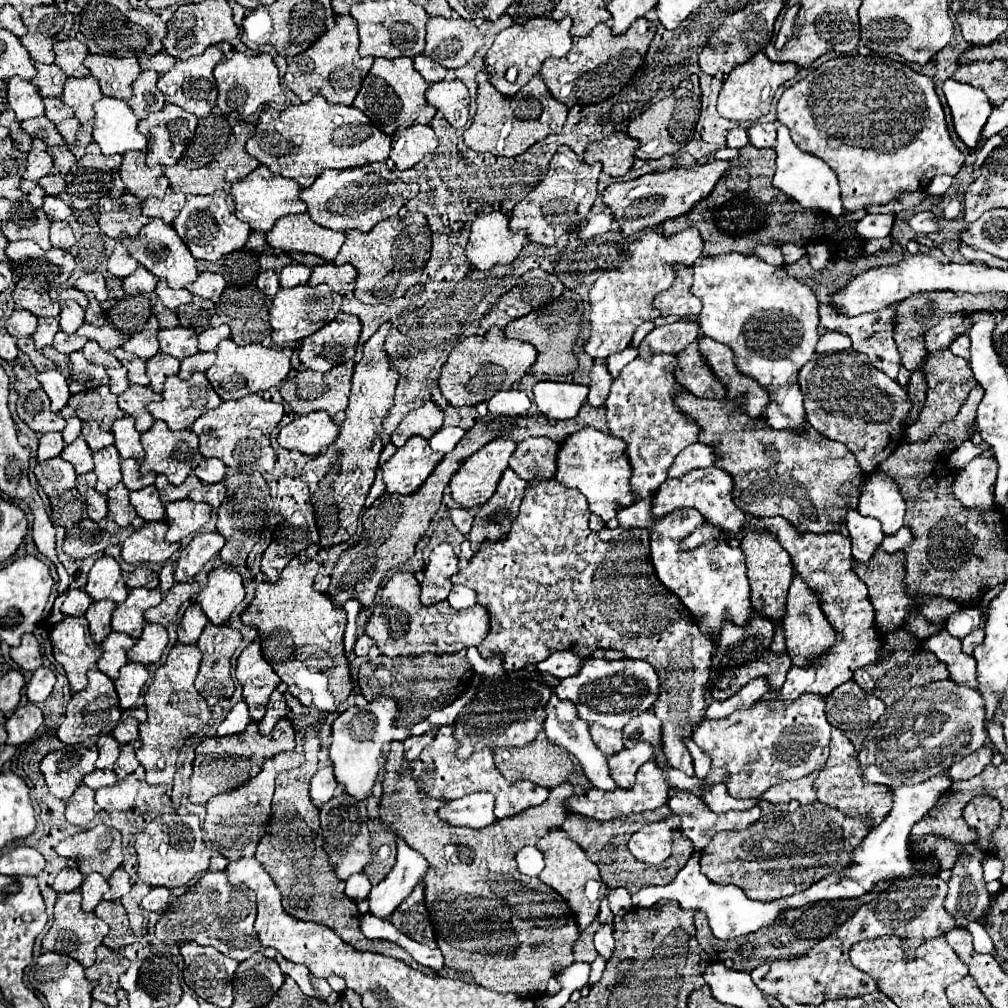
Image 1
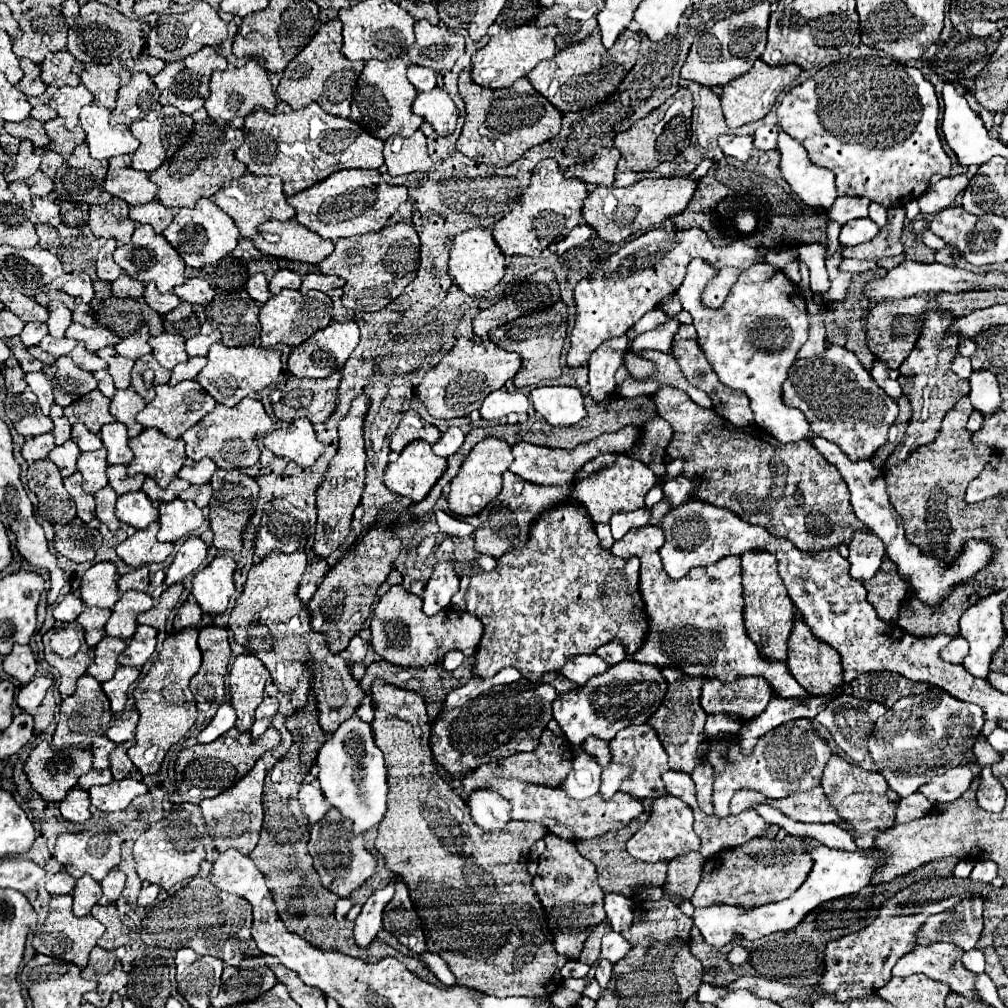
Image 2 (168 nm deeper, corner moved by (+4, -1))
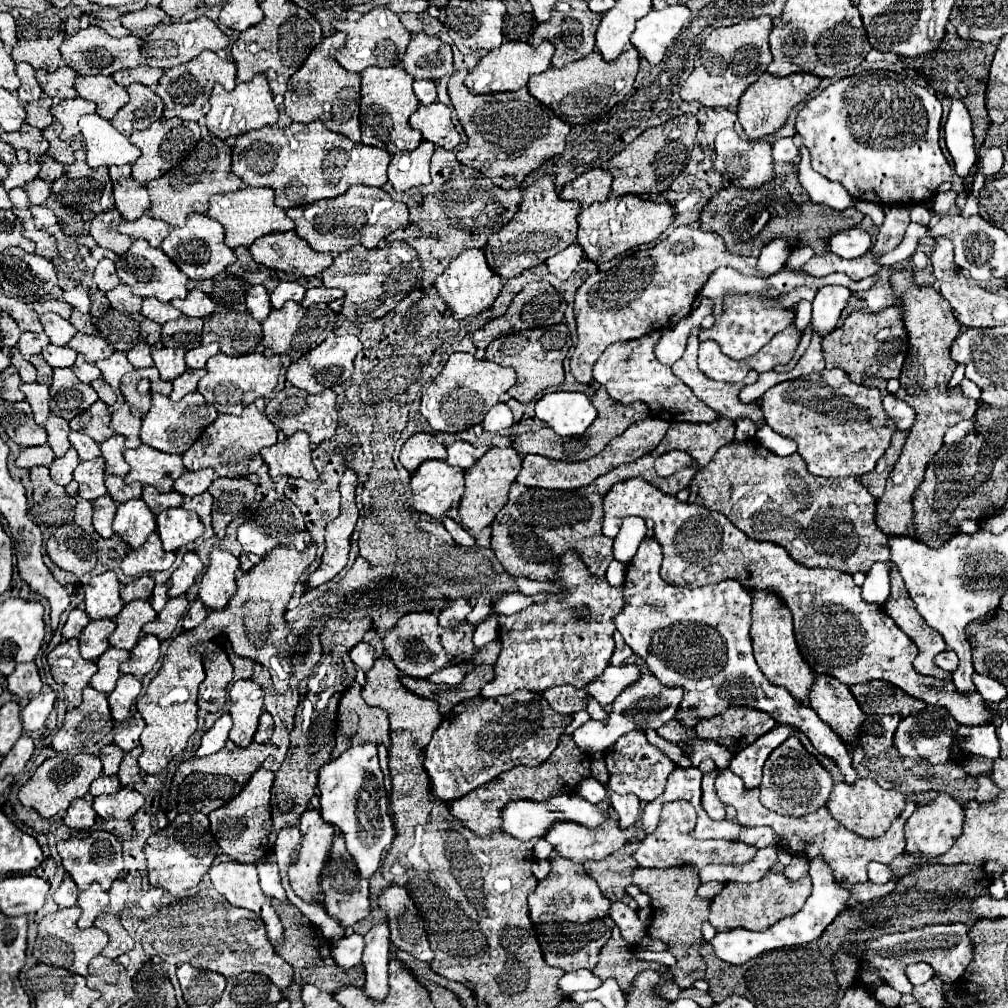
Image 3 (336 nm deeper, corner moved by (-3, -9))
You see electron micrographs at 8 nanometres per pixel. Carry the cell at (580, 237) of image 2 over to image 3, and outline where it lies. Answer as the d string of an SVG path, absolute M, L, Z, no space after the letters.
M572 244L566 250L558 252L556 256L548 258L546 260L546 266L548 266L548 272L550 274L558 276L560 280L568 280L580 260L582 260L582 248L576 246L576 244Z

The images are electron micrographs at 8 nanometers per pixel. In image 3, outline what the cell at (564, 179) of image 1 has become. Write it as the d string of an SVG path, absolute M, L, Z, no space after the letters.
M550 176L538 178L534 184L524 188L522 202L514 218L502 230L494 232L488 238L484 254L490 270L494 270L494 274L502 278L514 278L520 276L524 270L538 266L546 258L562 252L564 248L576 242L578 214L580 214L580 204L560 200L554 184L550 182Z

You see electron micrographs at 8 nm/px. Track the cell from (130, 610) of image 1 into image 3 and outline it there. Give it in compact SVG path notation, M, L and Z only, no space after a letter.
M134 600L130 604L126 604L122 608L122 612L118 614L116 622L116 630L110 634L108 642L114 648L122 648L122 650L132 650L140 638L142 626L146 622L152 622L156 618L156 612L152 610L148 600Z

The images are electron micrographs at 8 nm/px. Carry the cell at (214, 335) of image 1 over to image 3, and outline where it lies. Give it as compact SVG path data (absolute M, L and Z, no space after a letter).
M210 344L210 346L198 346L198 348L192 348L186 352L186 366L188 368L204 368L206 366L206 360L214 354L218 354L220 348L218 344Z

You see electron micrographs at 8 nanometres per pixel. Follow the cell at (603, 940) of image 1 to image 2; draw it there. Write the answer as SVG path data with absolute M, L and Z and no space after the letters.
M601 958L601 960L597 962L597 966L595 966L595 978L597 978L597 982L599 982L601 988L607 986L607 982L609 982L609 978L611 978L611 962L609 962L609 960Z

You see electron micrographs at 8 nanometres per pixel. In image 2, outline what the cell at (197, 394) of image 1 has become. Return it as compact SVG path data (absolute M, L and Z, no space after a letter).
M183 380L177 386L171 384L163 384L163 386L155 386L157 396L137 414L137 420L145 426L145 428L159 428L161 432L165 432L169 438L179 438L187 428L191 428L193 424L197 424L205 414L209 414L215 408L215 400L211 394L207 394L203 390L203 386L199 386L197 380Z

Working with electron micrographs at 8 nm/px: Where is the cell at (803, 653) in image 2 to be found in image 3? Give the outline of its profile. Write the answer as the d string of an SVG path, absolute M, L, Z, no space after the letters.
M814 674L814 688L810 692L810 708L846 742L858 746L860 726L866 714L858 708L850 688L826 674Z

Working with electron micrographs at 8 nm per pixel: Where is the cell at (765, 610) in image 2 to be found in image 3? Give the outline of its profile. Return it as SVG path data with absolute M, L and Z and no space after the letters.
M754 592L752 598L752 646L754 646L754 656L756 662L762 670L762 674L768 678L770 684L786 688L798 702L806 702L810 688L814 684L812 670L808 664L802 660L794 630L792 630L792 614L790 610L782 604L782 600L776 594L770 592Z

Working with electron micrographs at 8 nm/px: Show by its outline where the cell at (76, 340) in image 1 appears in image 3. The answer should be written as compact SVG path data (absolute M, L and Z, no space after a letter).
M48 344L46 350L42 350L42 356L52 368L70 368L76 360L74 350L70 350L68 346L60 348L60 346L54 346L54 344Z

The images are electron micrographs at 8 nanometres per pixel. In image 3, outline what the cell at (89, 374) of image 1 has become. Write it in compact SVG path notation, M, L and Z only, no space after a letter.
M56 368L50 384L50 410L66 420L72 420L80 410L84 412L98 400L90 384L74 378L70 368Z

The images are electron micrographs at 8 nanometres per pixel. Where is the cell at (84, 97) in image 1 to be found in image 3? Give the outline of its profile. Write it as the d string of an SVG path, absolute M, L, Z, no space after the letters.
M72 98L72 100L62 100L50 108L50 114L62 124L62 134L74 136L80 132L78 120L84 114L94 114L96 104L82 100L82 98Z

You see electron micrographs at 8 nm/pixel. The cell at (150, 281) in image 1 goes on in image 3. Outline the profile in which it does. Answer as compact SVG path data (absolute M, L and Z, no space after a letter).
M118 284L114 290L106 292L106 298L110 300L110 306L118 312L140 312L140 306L142 306L142 298L134 296L130 292L130 286L126 284Z

